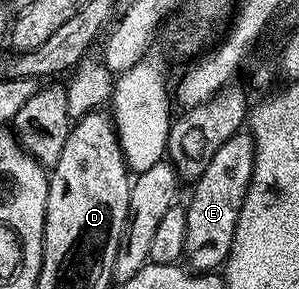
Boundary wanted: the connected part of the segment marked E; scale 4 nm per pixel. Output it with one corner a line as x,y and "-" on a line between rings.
244,129
236,132
230,142
230,149
232,149
232,177
205,175
197,179
191,188
193,191
188,199
188,207
186,206
184,211
186,217
184,255
187,266
198,273
215,272
232,254
237,219
245,203
249,182
252,180
255,147
251,134

